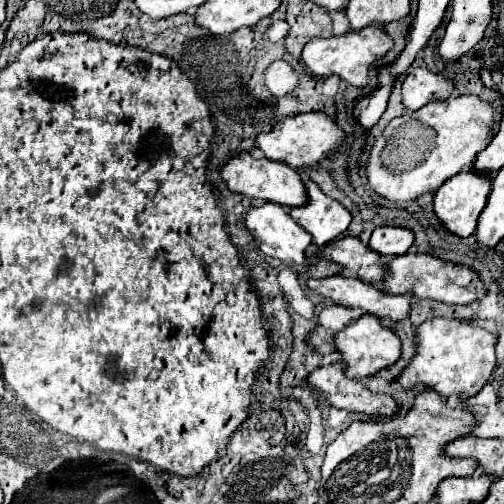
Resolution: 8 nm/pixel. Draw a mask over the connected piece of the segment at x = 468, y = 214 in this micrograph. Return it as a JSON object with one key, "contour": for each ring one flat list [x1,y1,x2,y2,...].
{"contour":[[460,172,454,178,446,180,434,194,434,214,440,220,440,224,454,236,466,238,474,234,478,216,482,208,486,206,486,198,490,194,490,178,488,176,478,176,476,172]]}

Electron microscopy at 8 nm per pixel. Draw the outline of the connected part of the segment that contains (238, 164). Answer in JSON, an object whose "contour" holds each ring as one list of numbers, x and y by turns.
{"contour":[[240,152,232,156,220,170,222,180,228,184,232,192,244,194,248,198,258,198,264,202,276,202,282,206,302,206,306,202,306,188,304,182,300,180,298,172,292,170,288,164,278,164,270,162,266,158,252,158,248,152]]}

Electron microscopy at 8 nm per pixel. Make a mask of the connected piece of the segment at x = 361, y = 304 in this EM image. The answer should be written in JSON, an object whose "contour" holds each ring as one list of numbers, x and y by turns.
{"contour":[[330,276,320,280,306,280,310,292,320,294,324,298,334,300,344,308,362,308,372,316,382,320,402,320,410,310,412,296,386,296,376,286,364,284,358,278,344,278,344,276]]}

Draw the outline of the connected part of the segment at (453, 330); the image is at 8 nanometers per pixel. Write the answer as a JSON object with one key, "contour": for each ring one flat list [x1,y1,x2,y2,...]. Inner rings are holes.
{"contour":[[434,318,426,320,416,330,416,352,406,368,396,376,396,384,404,390,410,388,430,388,448,400,450,396,474,396,480,388,490,380,492,370,496,366,496,338,484,330,474,328,462,320,448,320,448,318]]}

